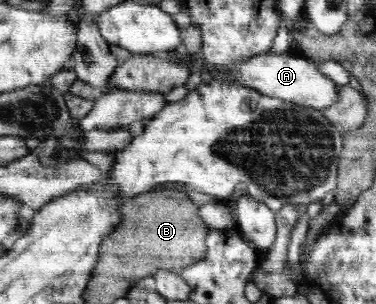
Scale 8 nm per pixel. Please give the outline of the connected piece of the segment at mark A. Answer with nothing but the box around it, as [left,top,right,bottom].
[240,53,339,111]

